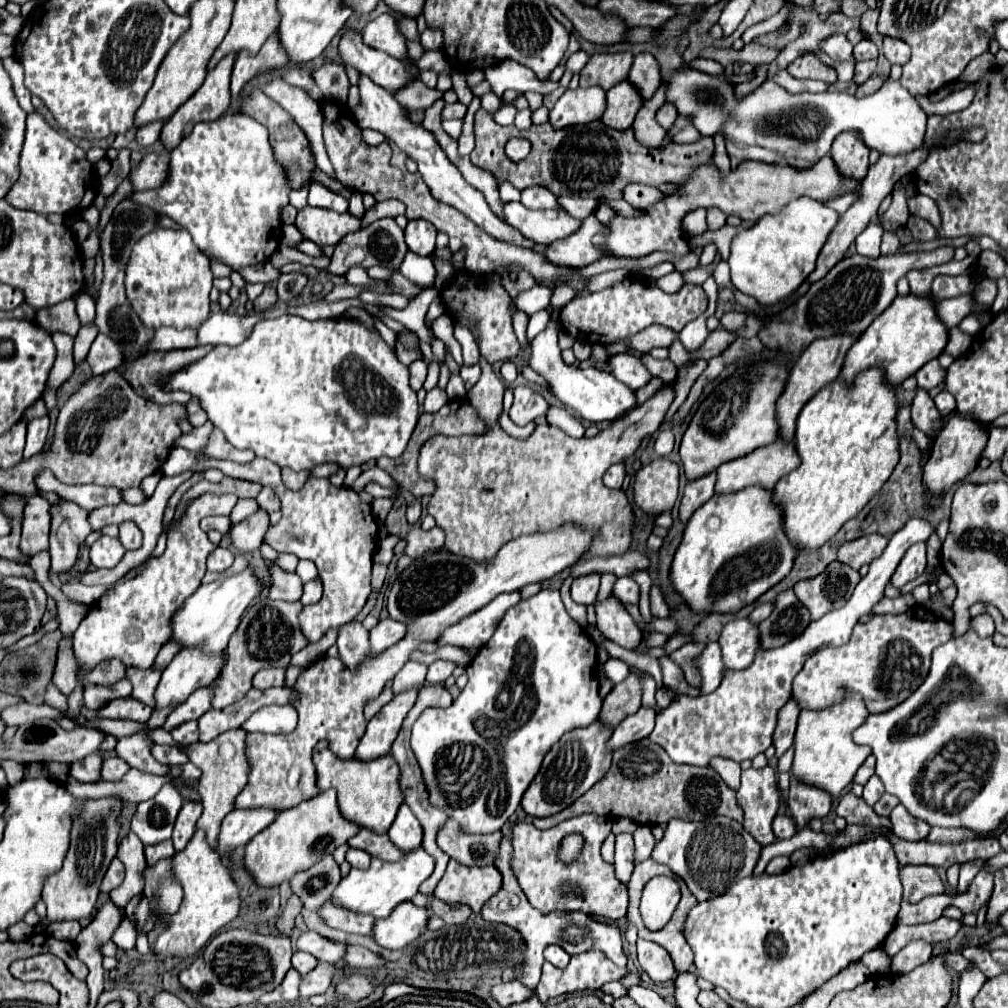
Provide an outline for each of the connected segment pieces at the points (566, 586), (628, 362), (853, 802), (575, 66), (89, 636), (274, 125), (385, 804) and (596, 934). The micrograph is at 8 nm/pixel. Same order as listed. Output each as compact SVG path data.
M569 576L564 580L562 587L560 589L561 600L565 605L566 611L581 625L585 627L588 624L586 606L577 604L574 602L570 596L570 587L573 582L573 578Z
M613 355L607 361L607 365L611 369L611 375L621 383L625 383L627 387L631 387L633 391L643 387L651 379L651 373L643 367L639 357L635 355Z
M847 793L837 805L837 815L845 817L845 821L851 825L871 825L871 827L891 827L887 817L879 817L873 807L869 807L861 797Z
M579 49L577 53L573 53L573 55L567 59L565 69L571 71L571 73L579 73L579 71L585 67L587 61L589 61L589 55L587 55L583 49Z
M211 493L189 501L183 519L171 523L169 527L165 553L159 557L149 557L135 577L129 577L123 581L123 585L115 587L111 595L101 597L81 621L73 643L79 671L91 671L91 667L103 659L123 659L125 665L139 669L149 669L153 665L159 647L163 647L171 635L171 615L201 585L201 579L207 571L207 555L217 547L200 528L201 519L205 515L227 516L237 502L235 494Z
M255 89L247 99L245 103L241 105L241 111L251 115L253 119L257 119L259 123L263 123L267 129L269 129L269 139L271 139L271 145L273 145L273 151L275 151L275 157L287 167L289 175L291 175L291 187L297 189L301 183L305 183L307 179L311 179L311 173L313 173L313 155L311 155L311 149L309 149L309 143L307 143L307 137L305 133L297 127L297 123L293 121L293 117L279 105L275 103L273 99L269 99L263 91Z
M325 741L317 743L313 749L313 763L317 769L317 787L319 791L337 789L337 803L341 815L375 833L387 833L399 805L403 803L403 795L399 791L399 767L391 755L383 755L375 761L357 761L357 759L337 759Z
M503 837L503 843L501 843L501 851L495 859L495 867L503 873L503 887L501 891L491 897L481 913L483 913L483 919L485 921L493 921L493 923L505 923L505 925L511 925L513 929L517 929L525 943L527 943L527 957L525 957L525 969L519 977L515 977L515 973L511 969L505 969L503 971L503 981L513 981L513 979L519 979L523 981L527 987L535 989L537 983L539 983L539 973L541 973L541 961L543 961L543 949L551 943L557 943L561 945L569 955L577 955L577 953L585 953L589 949L599 949L603 951L615 965L619 967L625 967L627 963L627 957L623 953L623 947L621 947L621 937L623 937L623 931L619 929L619 925L615 923L605 923L605 921L597 921L589 915L583 915L581 911L555 911L555 913L541 913L541 911L535 911L529 903L527 903L527 897L523 895L519 883L515 883L515 873L511 873L511 841L507 837Z

